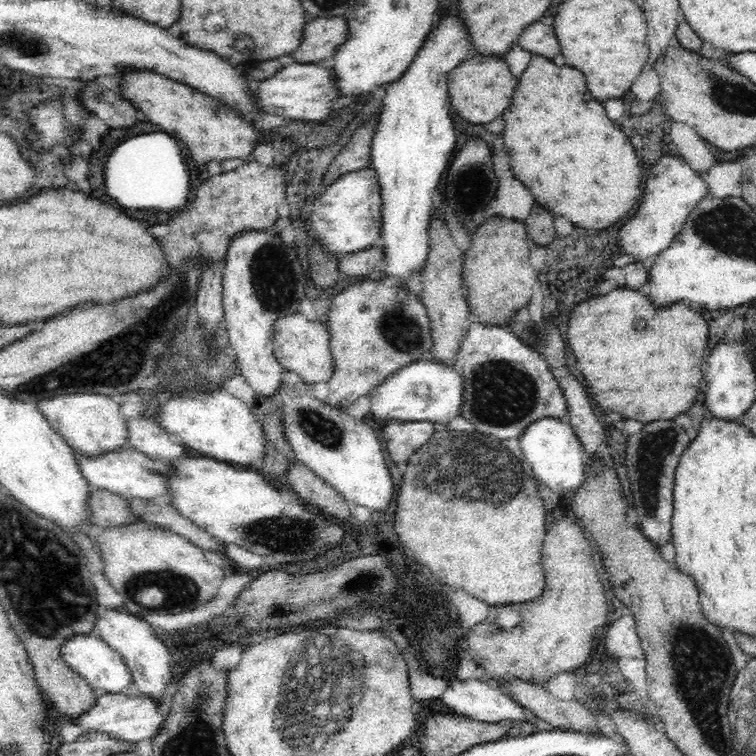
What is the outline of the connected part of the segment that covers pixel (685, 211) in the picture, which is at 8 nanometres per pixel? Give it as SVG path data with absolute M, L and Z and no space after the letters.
M672 149L672 154L661 155L652 166L646 178L646 190L638 212L620 230L620 248L638 260L657 257L666 250L680 234L688 216L700 200L709 194L708 185L700 173L692 170L689 164Z

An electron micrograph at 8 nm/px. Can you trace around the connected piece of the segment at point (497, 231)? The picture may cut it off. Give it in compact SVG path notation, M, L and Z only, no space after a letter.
M500 216L488 218L473 233L471 242L464 262L469 309L479 316L479 322L506 327L516 312L529 304L538 285L539 273L531 264L526 226Z

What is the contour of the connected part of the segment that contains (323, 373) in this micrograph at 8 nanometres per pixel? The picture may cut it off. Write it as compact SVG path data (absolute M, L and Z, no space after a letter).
M299 312L281 317L272 322L274 356L286 372L296 372L306 386L324 383L333 372L332 351L330 351L329 328L321 321L312 321Z

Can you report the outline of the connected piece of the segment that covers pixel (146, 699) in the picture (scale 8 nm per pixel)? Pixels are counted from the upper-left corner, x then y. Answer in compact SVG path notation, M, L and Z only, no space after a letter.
M139 692L116 694L104 694L96 700L96 706L87 715L72 720L82 729L82 733L100 732L112 739L122 740L128 743L148 744L162 730L164 716L158 710L158 700L152 698L151 694Z

